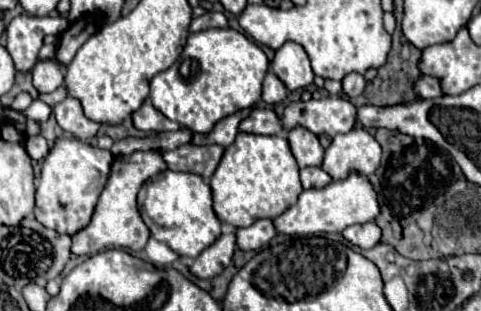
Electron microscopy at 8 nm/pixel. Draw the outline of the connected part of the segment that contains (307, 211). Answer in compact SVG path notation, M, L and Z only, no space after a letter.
M351 172L345 180L331 182L329 186L325 186L321 190L317 190L317 188L303 190L297 204L287 208L273 222L275 222L275 230L281 234L315 236L321 232L343 232L347 226L365 224L365 222L375 220L377 214L379 214L379 204L377 204L377 194L375 194L371 182L365 176Z

